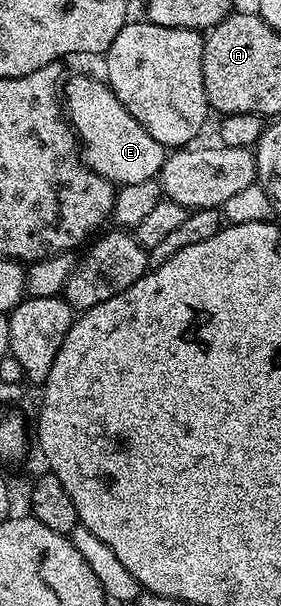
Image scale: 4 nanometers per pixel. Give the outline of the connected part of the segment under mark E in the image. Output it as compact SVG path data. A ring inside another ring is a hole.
M76 75L66 83L62 87L62 103L82 148L82 162L113 185L157 178L166 158L166 148L154 141L154 137L150 137L130 113L126 113L124 106L112 97L107 82L103 78Z

